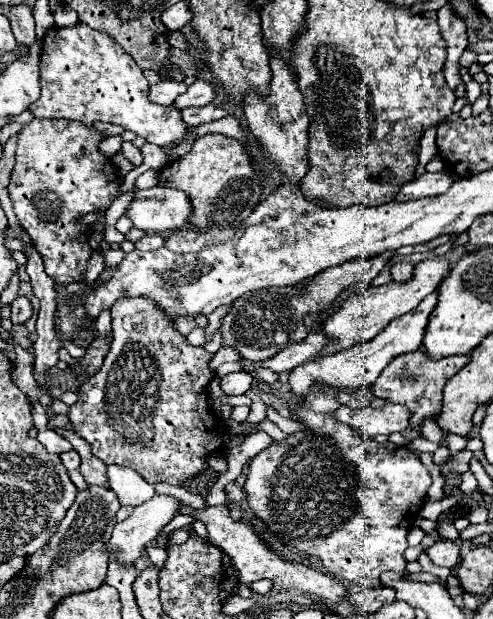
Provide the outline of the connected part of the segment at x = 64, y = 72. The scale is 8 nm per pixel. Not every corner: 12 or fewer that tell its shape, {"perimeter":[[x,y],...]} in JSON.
{"perimeter":[[49,28],[35,118],[181,140],[173,106],[107,32]]}

